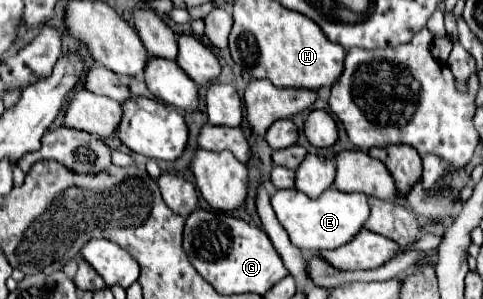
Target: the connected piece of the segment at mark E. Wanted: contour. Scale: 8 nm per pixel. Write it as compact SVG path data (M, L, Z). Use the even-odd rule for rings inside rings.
M279 189L271 197L271 205L283 229L289 233L289 239L301 251L323 251L337 249L349 243L369 219L369 197L363 193L343 193L337 189L327 189L321 197L309 199L297 189Z

